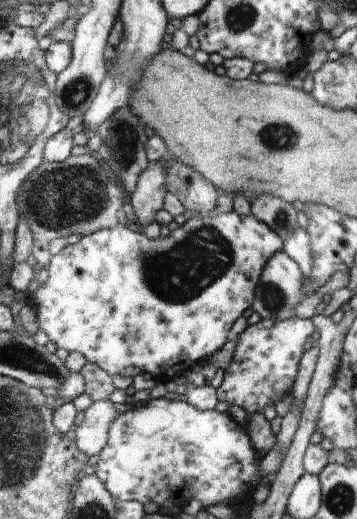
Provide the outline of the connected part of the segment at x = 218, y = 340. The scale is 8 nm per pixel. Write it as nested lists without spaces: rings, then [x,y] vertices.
[[[231,212],[229,214],[221,214],[211,218],[211,216],[201,217],[199,215],[192,216],[188,218],[187,221],[176,230],[171,231],[169,236],[163,237],[162,235],[156,239],[147,238],[145,234],[141,234],[139,231],[135,230],[133,226],[127,224],[125,221],[121,221],[118,225],[115,225],[110,229],[103,229],[100,231],[95,231],[93,234],[85,235],[81,237],[81,240],[74,245],[67,245],[59,254],[53,255],[51,257],[49,266],[49,275],[45,284],[35,285],[31,288],[31,292],[29,293],[29,302],[31,303],[33,309],[36,311],[37,322],[39,327],[47,336],[57,344],[58,348],[65,348],[68,352],[81,352],[83,356],[92,363],[97,363],[97,366],[100,366],[105,372],[108,372],[111,376],[133,376],[134,378],[137,375],[143,374],[144,372],[147,374],[151,374],[153,378],[158,380],[173,380],[177,374],[183,374],[185,370],[189,370],[193,364],[197,364],[198,361],[201,361],[202,358],[209,358],[214,352],[217,352],[229,339],[231,335],[231,327],[233,323],[243,315],[248,315],[252,306],[252,302],[254,301],[254,296],[256,293],[256,288],[258,286],[258,282],[260,281],[261,273],[263,272],[263,267],[267,264],[267,261],[279,251],[284,250],[284,242],[282,238],[274,231],[271,230],[264,222],[261,222],[258,218],[255,218],[252,214],[247,215],[246,217],[240,217],[237,213]]]

